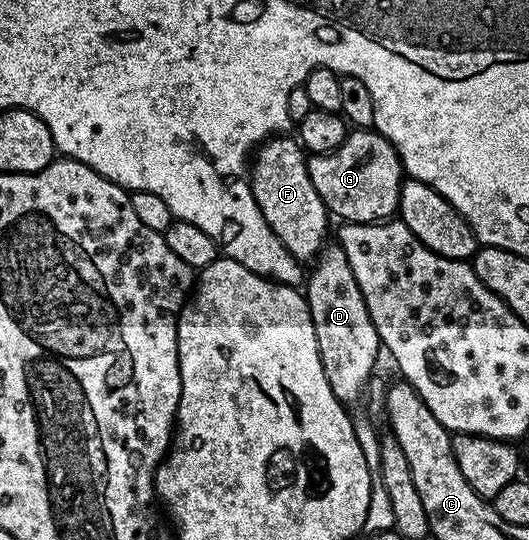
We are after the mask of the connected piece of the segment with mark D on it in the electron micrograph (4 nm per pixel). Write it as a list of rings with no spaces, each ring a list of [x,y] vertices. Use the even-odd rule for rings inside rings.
[[[327,243],[314,257],[312,267],[304,280],[304,295],[310,307],[324,378],[328,378],[328,386],[332,386],[332,394],[338,400],[351,402],[365,390],[374,372],[380,353],[378,331],[368,314],[364,294],[360,294],[360,282],[352,274],[352,262],[348,262],[348,254],[344,254],[341,244]]]

